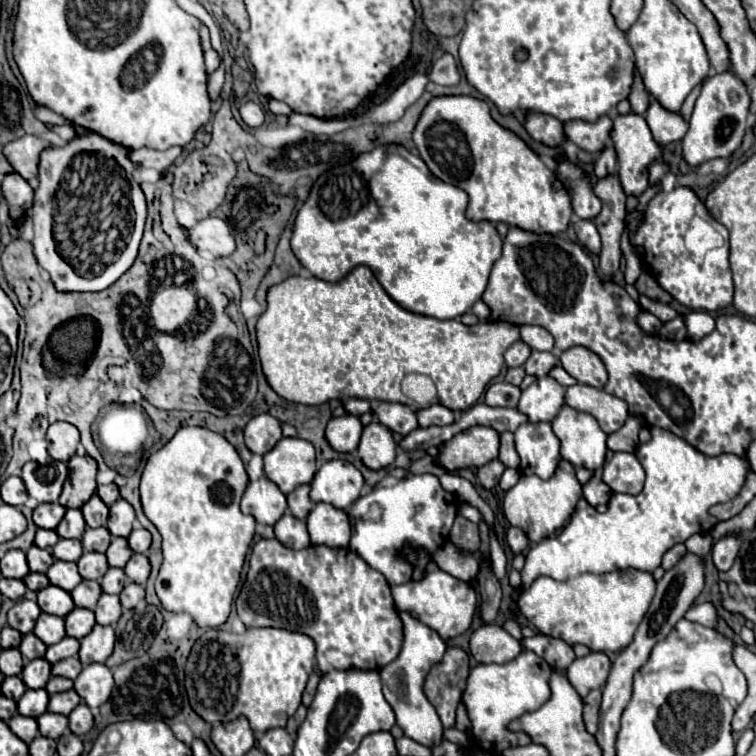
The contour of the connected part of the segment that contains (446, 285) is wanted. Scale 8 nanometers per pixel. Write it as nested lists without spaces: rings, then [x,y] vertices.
[[[380,145],[376,147],[374,151],[370,153],[364,153],[360,157],[356,157],[350,167],[340,167],[338,171],[332,171],[332,173],[324,173],[313,184],[310,197],[306,199],[306,203],[302,205],[302,209],[298,211],[298,217],[296,217],[296,225],[294,225],[294,235],[292,235],[292,251],[294,255],[298,257],[298,261],[318,279],[322,281],[330,281],[330,283],[336,283],[340,279],[344,279],[354,267],[358,265],[366,265],[374,271],[376,279],[380,281],[380,285],[384,287],[384,291],[396,301],[400,303],[404,309],[412,311],[412,313],[418,313],[418,315],[428,315],[428,317],[434,317],[434,319],[458,319],[462,317],[466,311],[472,309],[472,305],[482,299],[482,293],[488,285],[488,277],[490,277],[490,269],[494,265],[494,261],[498,259],[498,255],[502,253],[502,239],[498,235],[498,231],[494,229],[492,223],[488,221],[480,221],[480,223],[474,223],[474,221],[468,221],[466,219],[466,205],[468,205],[468,195],[466,191],[462,191],[460,187],[454,187],[454,185],[448,185],[448,183],[442,183],[440,179],[436,179],[426,163],[412,155],[408,149],[400,147],[400,145]]]

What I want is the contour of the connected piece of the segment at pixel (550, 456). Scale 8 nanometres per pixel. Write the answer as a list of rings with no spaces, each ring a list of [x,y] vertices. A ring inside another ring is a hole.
[[[522,423],[514,433],[514,441],[524,475],[538,475],[540,479],[550,479],[550,475],[554,475],[560,455],[558,439],[554,439],[550,423]]]

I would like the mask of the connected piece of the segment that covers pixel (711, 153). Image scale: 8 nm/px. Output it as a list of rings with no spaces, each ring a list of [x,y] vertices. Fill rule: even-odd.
[[[722,73],[708,77],[696,99],[688,131],[682,139],[682,155],[690,167],[698,167],[712,159],[726,159],[742,145],[746,131],[750,95],[744,83],[734,73]]]

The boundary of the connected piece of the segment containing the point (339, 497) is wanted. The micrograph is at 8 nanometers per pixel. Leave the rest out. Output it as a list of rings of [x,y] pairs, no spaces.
[[[344,459],[326,461],[312,479],[310,499],[314,503],[330,503],[346,511],[358,497],[364,487],[362,473]]]

